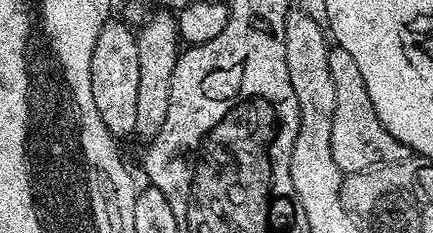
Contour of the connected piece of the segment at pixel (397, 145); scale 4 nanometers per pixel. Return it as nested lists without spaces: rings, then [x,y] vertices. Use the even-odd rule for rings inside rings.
[[[332,47],[328,50],[330,79],[334,85],[334,117],[330,127],[330,151],[341,174],[361,173],[380,165],[394,165],[409,160],[410,151],[386,131],[378,119],[366,83],[362,83],[362,71],[348,49]]]

